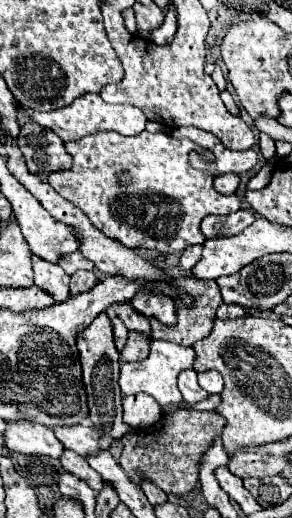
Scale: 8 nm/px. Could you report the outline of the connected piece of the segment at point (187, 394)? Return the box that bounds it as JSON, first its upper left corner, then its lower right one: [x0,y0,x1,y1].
[178,369,208,403]

